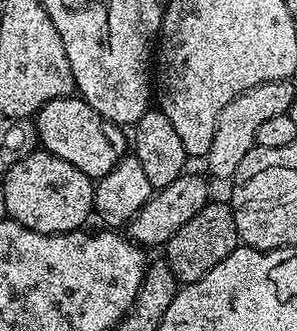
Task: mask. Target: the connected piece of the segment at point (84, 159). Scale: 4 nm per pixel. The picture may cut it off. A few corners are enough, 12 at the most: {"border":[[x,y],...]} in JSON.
{"border":[[79,95],[34,117],[39,147],[94,182],[129,151]]}

